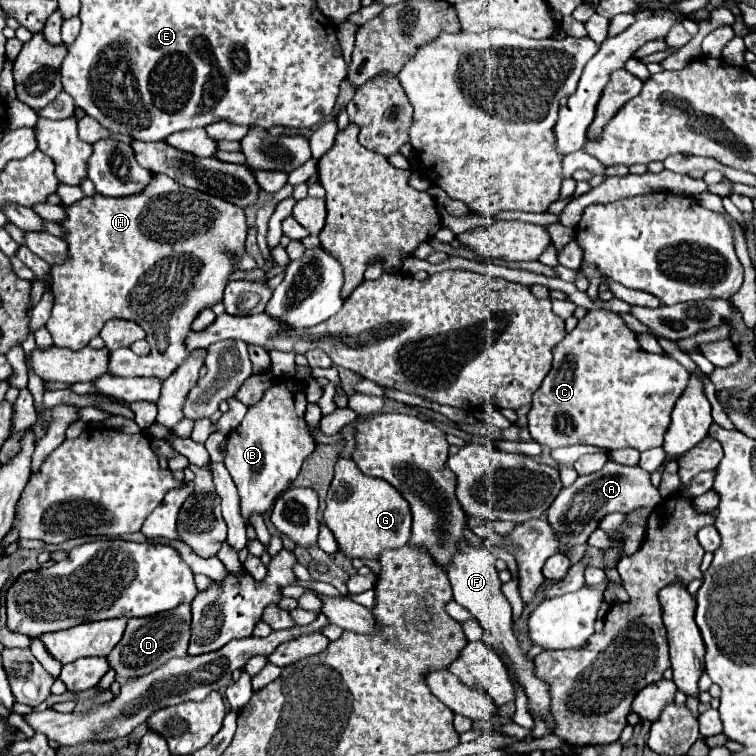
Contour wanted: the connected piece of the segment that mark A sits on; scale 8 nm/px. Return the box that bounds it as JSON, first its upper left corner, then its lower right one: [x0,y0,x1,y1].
[547,460,663,554]

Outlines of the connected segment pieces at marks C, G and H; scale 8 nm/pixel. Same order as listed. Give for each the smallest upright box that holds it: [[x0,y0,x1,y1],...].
[[529,310,689,452],[323,458,411,558],[45,176,245,380]]

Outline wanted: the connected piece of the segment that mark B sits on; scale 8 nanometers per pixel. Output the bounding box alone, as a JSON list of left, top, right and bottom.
[225,380,315,526]

